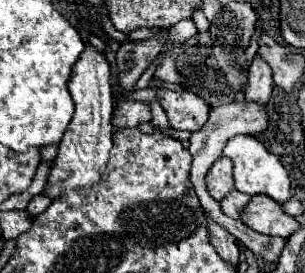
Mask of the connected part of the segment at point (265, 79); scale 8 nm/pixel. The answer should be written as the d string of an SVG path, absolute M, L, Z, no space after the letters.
M254 58L250 70L248 70L248 80L246 88L242 90L242 98L246 102L256 102L256 104L268 104L272 92L272 76L270 76L270 66L264 60Z

